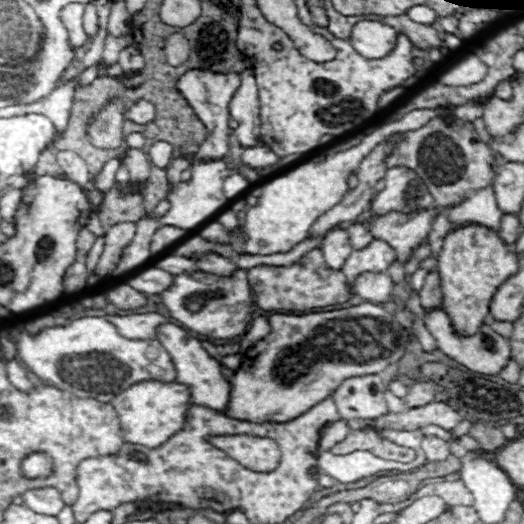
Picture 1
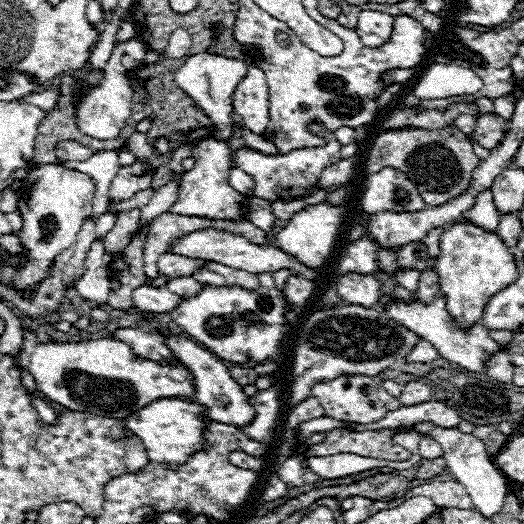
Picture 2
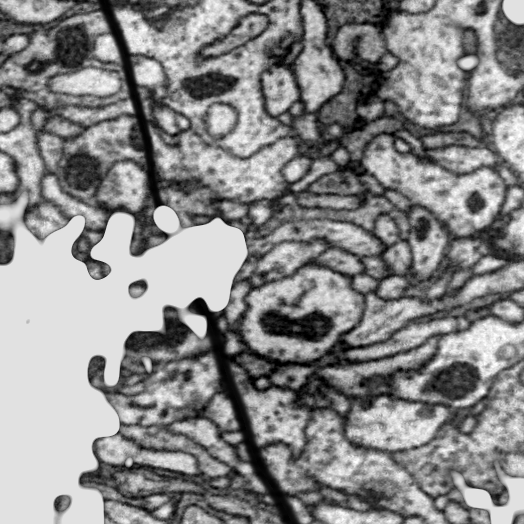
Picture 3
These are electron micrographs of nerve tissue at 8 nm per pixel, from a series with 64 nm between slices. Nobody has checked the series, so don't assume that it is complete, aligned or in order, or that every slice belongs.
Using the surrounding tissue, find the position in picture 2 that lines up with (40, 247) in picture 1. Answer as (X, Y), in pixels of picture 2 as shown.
(40, 235)

